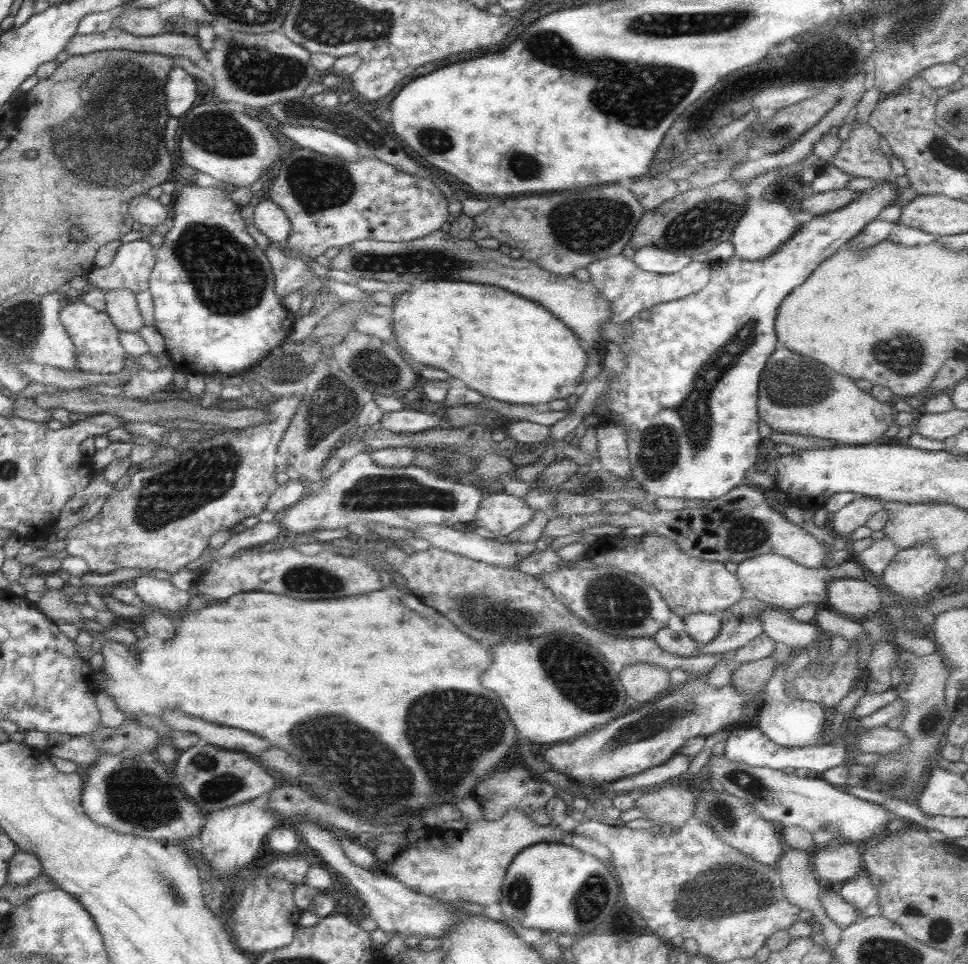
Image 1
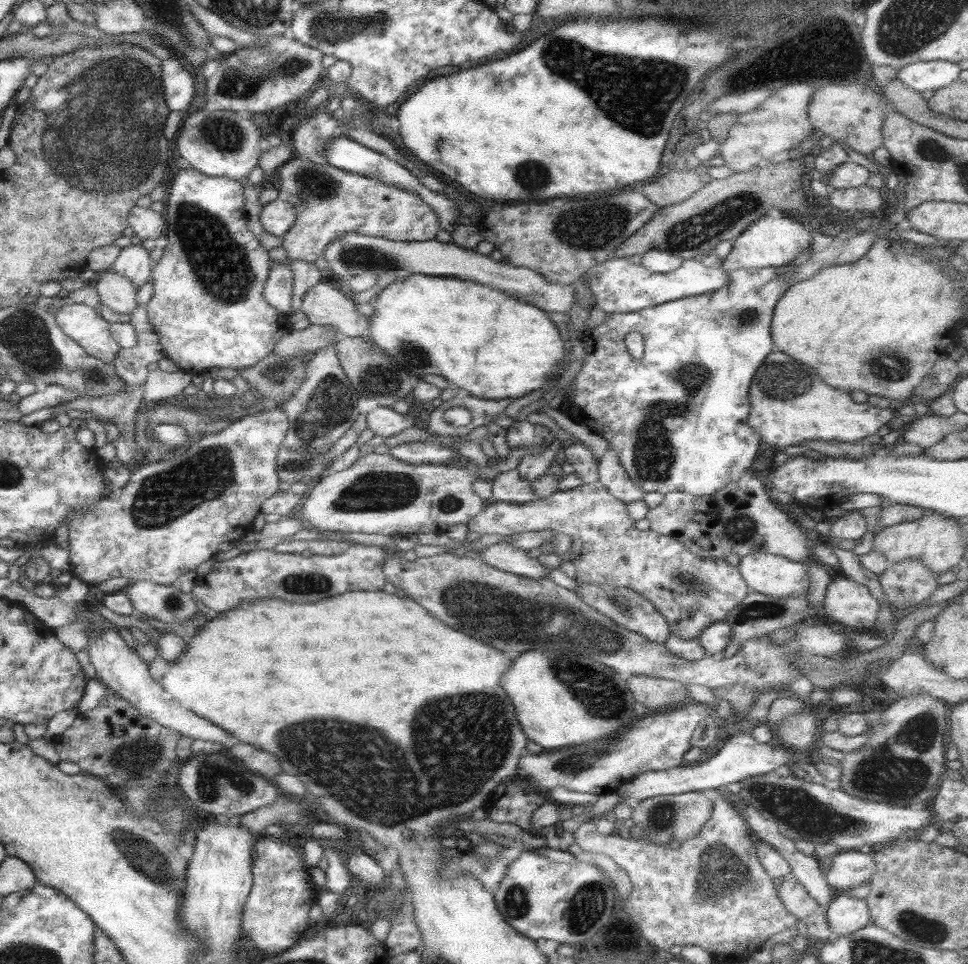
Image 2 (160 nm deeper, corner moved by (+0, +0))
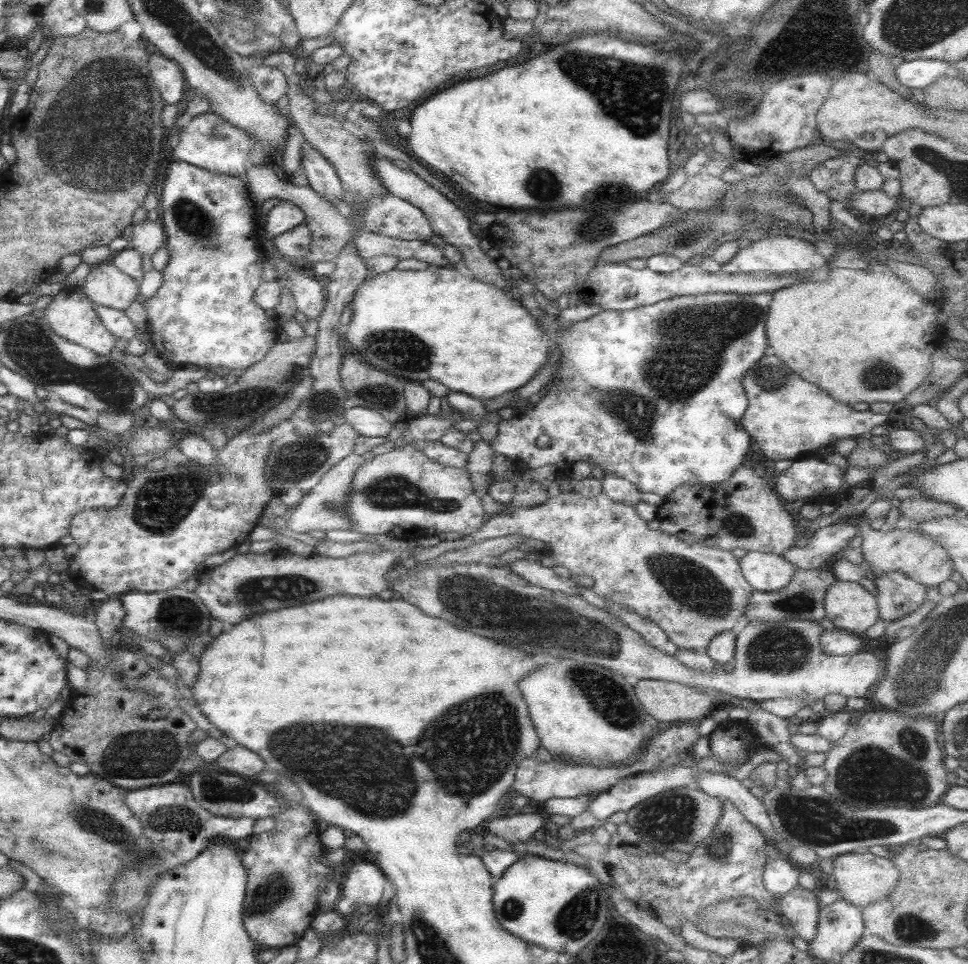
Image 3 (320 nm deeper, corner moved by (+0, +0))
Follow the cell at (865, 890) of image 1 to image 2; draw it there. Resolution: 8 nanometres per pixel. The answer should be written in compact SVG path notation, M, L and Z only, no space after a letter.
M838 892L824 909L827 926L834 937L851 934L870 924L864 899L856 899Z

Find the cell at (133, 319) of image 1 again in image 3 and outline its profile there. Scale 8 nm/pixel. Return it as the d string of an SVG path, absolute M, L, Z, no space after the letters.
M105 262L90 267L81 290L93 304L123 311L135 301L138 282Z

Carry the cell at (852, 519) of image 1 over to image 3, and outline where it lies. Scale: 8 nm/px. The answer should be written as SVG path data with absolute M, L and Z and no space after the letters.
M835 522L815 530L803 548L789 548L780 556L795 569L819 570L840 555L855 533L857 525Z

